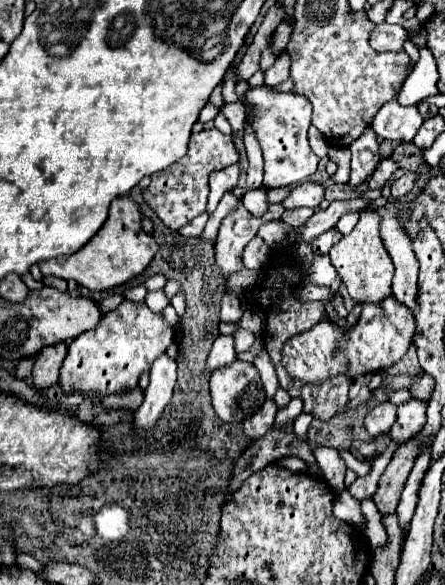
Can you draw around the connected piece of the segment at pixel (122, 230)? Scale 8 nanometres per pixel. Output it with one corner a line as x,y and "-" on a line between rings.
118,197
110,203
106,223
102,225
98,235
94,235
94,239
90,239
90,243
86,243
86,247
82,247
80,251
76,251
70,257
48,259
46,263
42,263
38,267
44,277
52,275
52,277
66,279
66,281
74,279
78,285
82,285
90,291
106,291
106,289
118,287
118,285
126,283
128,279
140,275
158,251
154,237
146,235
140,229
140,221
142,221
142,215
140,215
138,205
130,197

